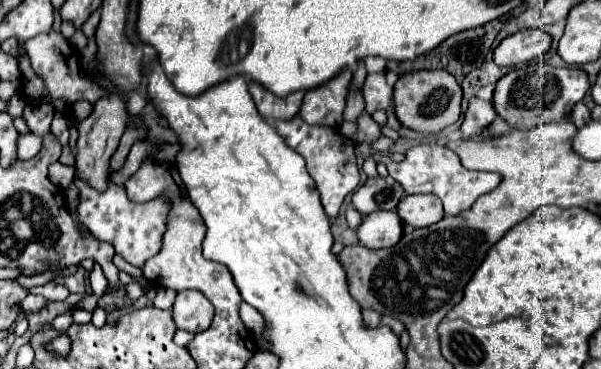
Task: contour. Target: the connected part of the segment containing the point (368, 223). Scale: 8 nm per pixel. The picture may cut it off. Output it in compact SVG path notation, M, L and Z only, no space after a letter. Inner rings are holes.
M374 212L372 216L366 216L362 224L358 226L358 240L362 246L380 250L380 248L392 248L402 238L402 220L396 212Z

